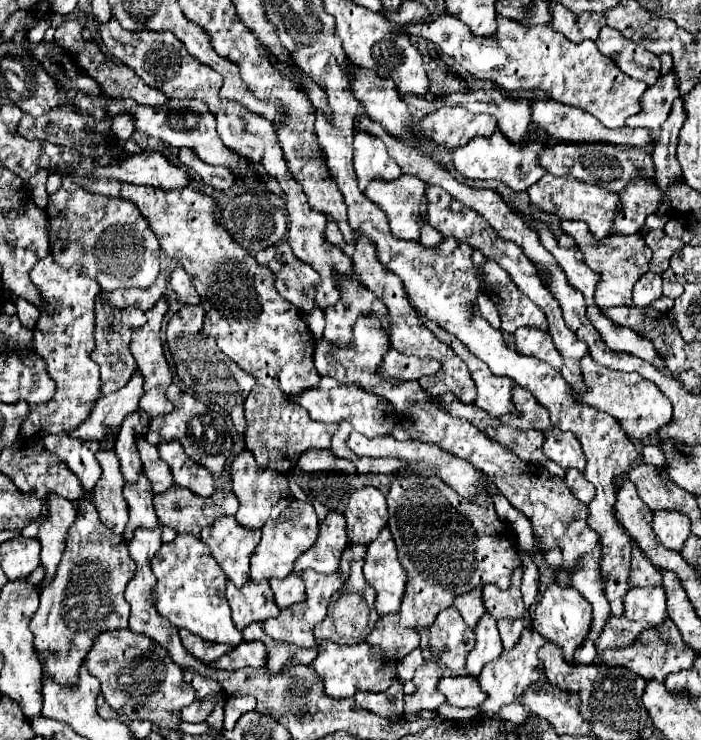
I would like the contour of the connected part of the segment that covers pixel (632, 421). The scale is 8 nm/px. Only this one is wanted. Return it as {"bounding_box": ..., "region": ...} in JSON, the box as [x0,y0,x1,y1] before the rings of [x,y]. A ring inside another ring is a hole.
{"bounding_box":[578,355,672,439],"region":[[[586,355],[582,359],[582,375],[584,375],[584,383],[588,389],[584,393],[580,393],[578,399],[584,401],[586,405],[592,405],[592,407],[616,417],[618,423],[622,425],[622,429],[634,439],[644,439],[646,435],[654,433],[658,427],[666,425],[672,417],[670,399],[652,381],[644,379],[642,375],[638,375],[634,371],[622,373],[622,371],[606,369],[606,367],[594,363],[590,355]]]}

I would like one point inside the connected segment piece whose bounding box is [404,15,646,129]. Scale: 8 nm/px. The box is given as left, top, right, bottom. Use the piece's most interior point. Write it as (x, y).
(517, 58)

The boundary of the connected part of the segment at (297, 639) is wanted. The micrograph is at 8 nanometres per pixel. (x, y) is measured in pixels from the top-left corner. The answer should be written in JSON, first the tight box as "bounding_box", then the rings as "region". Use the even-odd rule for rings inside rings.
{"bounding_box":[264,569,346,647],"region":[[[306,569],[306,573],[302,573],[300,577],[302,577],[302,581],[304,581],[304,585],[306,585],[306,601],[282,609],[276,619],[270,619],[270,621],[264,623],[264,631],[266,631],[272,639],[288,641],[288,643],[294,643],[294,645],[298,645],[298,647],[312,647],[312,645],[314,645],[314,635],[312,635],[314,625],[320,623],[320,621],[326,617],[330,597],[346,583],[346,579],[342,577],[342,573],[324,575],[324,573],[314,573],[312,569]]]}

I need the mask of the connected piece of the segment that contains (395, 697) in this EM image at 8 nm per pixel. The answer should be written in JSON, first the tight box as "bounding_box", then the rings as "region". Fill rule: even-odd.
{"bounding_box":[354,681,404,717],"region":[[[396,681],[394,685],[390,685],[390,689],[382,693],[356,693],[354,699],[360,707],[382,717],[404,715],[404,691],[400,681]]]}

